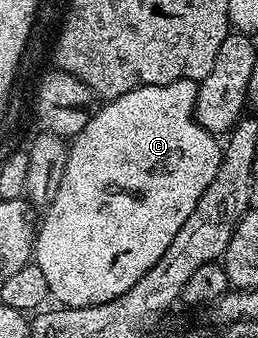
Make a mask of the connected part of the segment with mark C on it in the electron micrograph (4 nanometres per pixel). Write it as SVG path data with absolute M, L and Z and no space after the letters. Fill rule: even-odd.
M179 80L162 86L146 86L138 90L130 90L130 94L122 94L116 100L107 101L97 112L93 111L88 117L86 126L71 141L66 170L62 174L62 186L58 186L58 194L54 194L54 202L43 213L44 221L39 221L38 231L34 236L34 263L42 270L46 277L46 286L51 299L57 305L66 308L89 308L95 304L108 304L114 298L124 296L158 258L166 251L166 246L174 242L174 234L182 230L182 222L190 218L194 206L198 206L198 198L210 186L214 174L218 174L222 144L213 133L208 132L196 121L196 90L198 84L194 80Z

